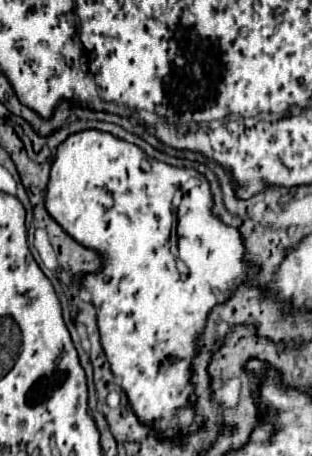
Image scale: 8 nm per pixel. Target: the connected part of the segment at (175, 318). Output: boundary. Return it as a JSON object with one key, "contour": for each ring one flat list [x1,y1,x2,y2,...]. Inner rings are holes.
{"contour":[[98,130,78,132,58,146,46,192,46,208,80,244,92,244,92,248,104,252,104,260,108,260,104,272,84,284,92,294,92,304,98,308,104,352,136,416,144,424,154,426,160,438,176,436,180,430,180,410,190,408,194,402,190,362,196,354,196,340,206,326,206,316,214,304,230,296,250,270,250,264,244,260,240,232,210,212,212,194,208,180,196,170,156,162,138,146],[174,226,178,248,174,246,172,250,170,236]]}

